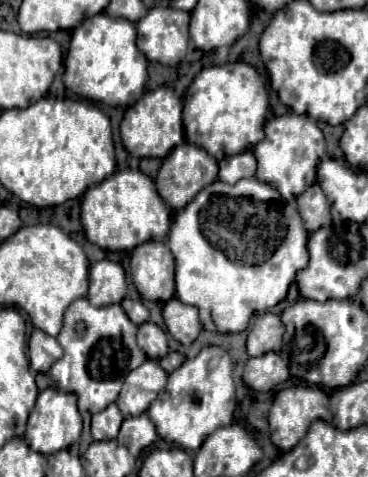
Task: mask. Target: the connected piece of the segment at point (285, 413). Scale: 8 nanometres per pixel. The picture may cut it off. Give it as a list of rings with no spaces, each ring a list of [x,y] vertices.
[[[290,386],[290,388],[284,388],[276,394],[274,398],[274,404],[270,408],[270,414],[268,414],[268,424],[270,424],[270,432],[272,432],[272,442],[288,452],[292,450],[304,436],[306,436],[306,430],[308,430],[308,424],[312,420],[332,420],[332,412],[330,412],[330,406],[328,406],[328,396],[318,390],[318,388],[304,388],[304,386]]]

